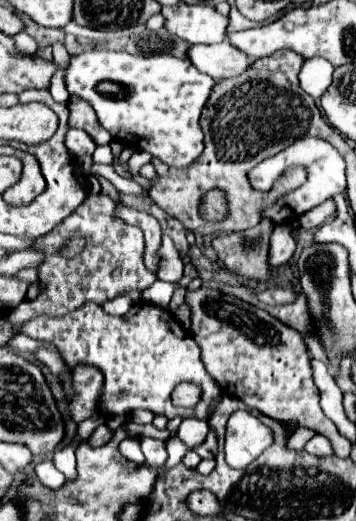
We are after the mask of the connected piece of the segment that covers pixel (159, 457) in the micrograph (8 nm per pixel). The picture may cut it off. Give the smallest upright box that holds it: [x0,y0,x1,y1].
[140,438,166,470]

